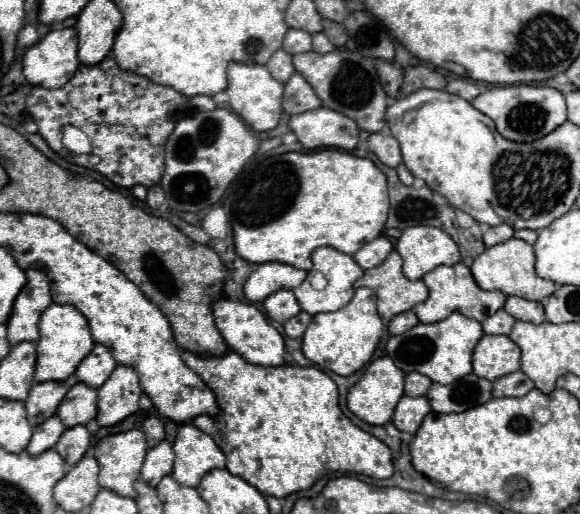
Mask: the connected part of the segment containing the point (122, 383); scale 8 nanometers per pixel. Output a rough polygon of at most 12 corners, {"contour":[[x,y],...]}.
{"contour":[[118,366],[98,388],[98,424],[138,410],[138,374]]}

